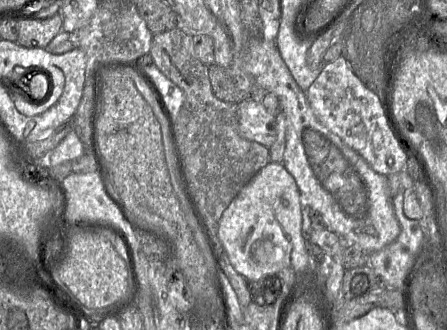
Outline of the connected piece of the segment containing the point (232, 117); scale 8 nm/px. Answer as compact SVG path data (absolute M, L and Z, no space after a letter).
M179 27L153 35L150 54L159 70L185 93L179 123L184 166L197 192L202 192L207 211L219 222L242 188L271 159L269 148L239 133L238 104L224 102L213 93L208 66L193 56L192 37Z

